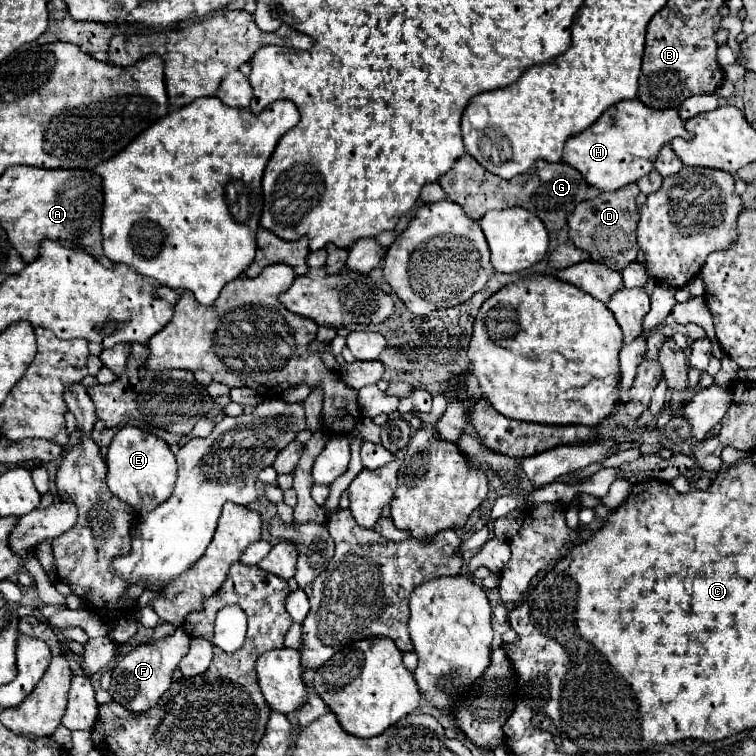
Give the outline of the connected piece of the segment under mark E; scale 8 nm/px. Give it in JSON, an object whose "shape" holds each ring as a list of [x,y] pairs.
{"shape":[[[126,425],[114,435],[108,447],[106,465],[108,465],[106,481],[108,481],[110,491],[120,501],[136,509],[138,513],[148,513],[156,509],[160,503],[164,503],[170,497],[174,489],[174,481],[176,481],[174,453],[170,451],[166,441],[158,439],[156,435],[144,433],[138,427]]]}

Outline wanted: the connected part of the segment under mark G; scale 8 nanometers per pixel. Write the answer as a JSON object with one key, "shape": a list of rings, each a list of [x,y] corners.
{"shape":[[[468,153],[464,157],[460,157],[458,163],[438,179],[438,183],[448,193],[448,197],[452,201],[456,201],[458,205],[462,205],[466,215],[476,221],[490,209],[506,209],[506,207],[520,205],[520,207],[526,207],[528,211],[536,213],[544,221],[544,225],[550,233],[556,233],[566,225],[568,215],[574,211],[574,207],[580,201],[586,201],[588,191],[590,191],[590,185],[584,181],[580,171],[576,171],[574,167],[570,167],[562,161],[560,163],[538,161],[530,173],[522,173],[522,175],[516,175],[510,181],[506,181],[506,179],[500,179],[498,175],[488,173]]]}

